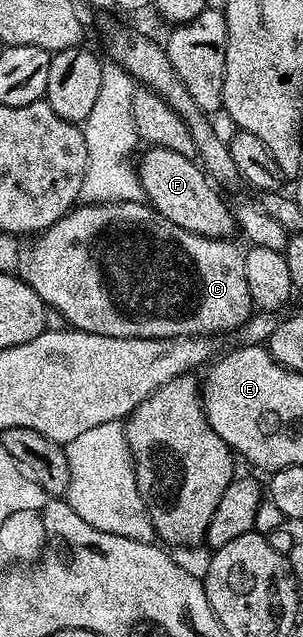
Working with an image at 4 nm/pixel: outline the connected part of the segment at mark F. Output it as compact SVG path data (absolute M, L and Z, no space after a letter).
M154 146L145 151L138 158L138 173L144 197L152 209L166 216L166 220L178 224L178 228L186 228L186 232L201 234L207 238L231 239L232 233L237 233L233 207L224 203L219 192L215 190L217 187L193 159L178 156L178 152L170 152L170 148Z

